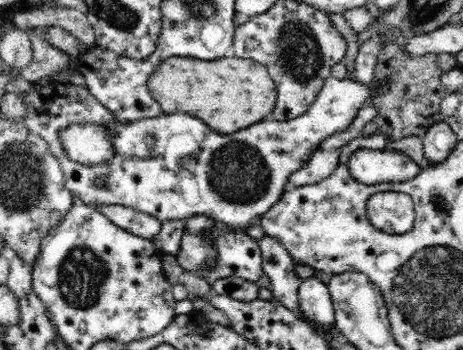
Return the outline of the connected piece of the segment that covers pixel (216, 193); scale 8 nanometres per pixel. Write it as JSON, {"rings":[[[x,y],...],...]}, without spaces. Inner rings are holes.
{"rings":[[[331,75],[324,81],[323,89],[305,114],[287,121],[261,121],[243,131],[230,134],[213,131],[201,119],[177,112],[162,113],[154,118],[122,121],[85,86],[77,86],[71,82],[60,83],[55,79],[50,79],[45,86],[34,85],[33,89],[21,95],[21,98],[26,104],[27,127],[50,143],[50,150],[66,175],[66,188],[77,202],[94,207],[125,206],[168,222],[207,215],[209,219],[221,221],[231,230],[243,231],[255,223],[260,223],[263,214],[266,214],[287,190],[290,175],[301,170],[311,157],[314,157],[319,145],[337,133],[342,133],[354,122],[358,111],[373,97],[373,89],[373,85],[359,85],[355,81],[347,85],[347,77],[339,81]],[[75,125],[95,125],[96,129],[103,129],[104,133],[108,134],[111,157],[99,164],[81,164],[71,160],[66,154],[61,135]],[[100,177],[105,177],[102,186],[95,182]]]}

